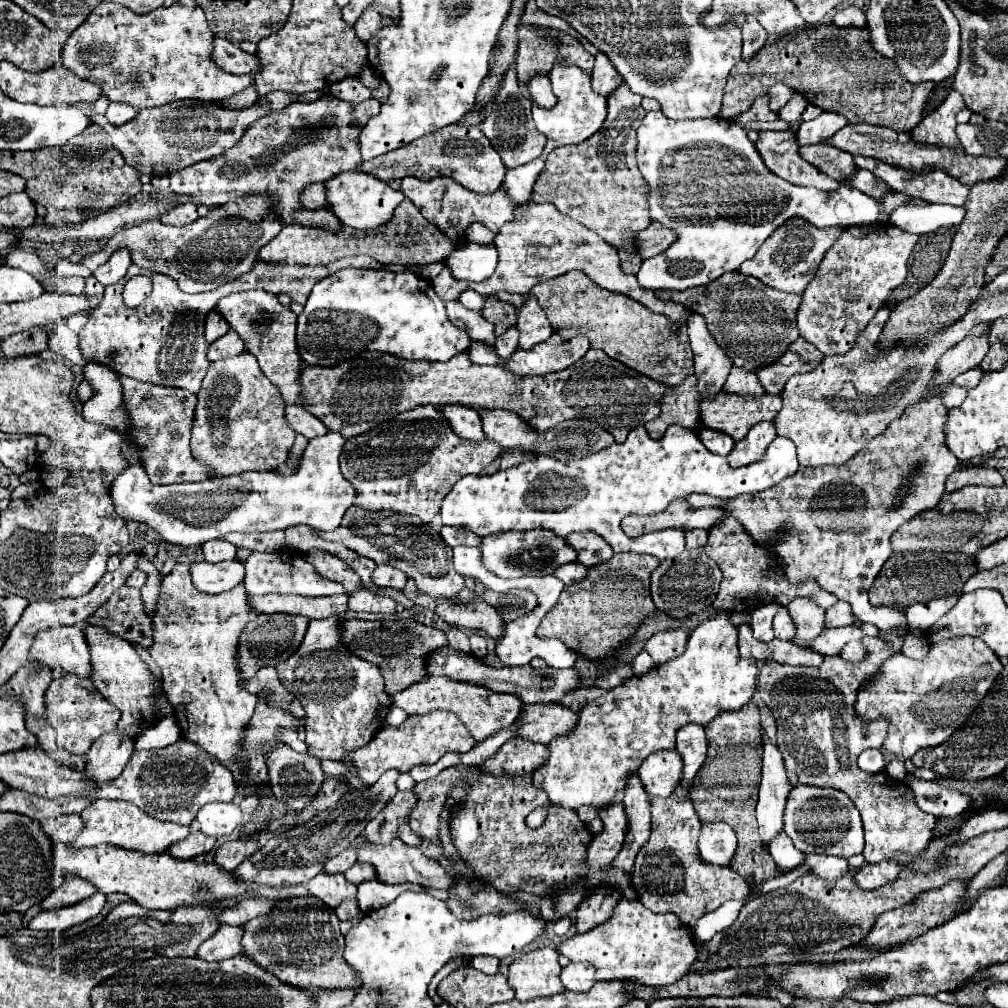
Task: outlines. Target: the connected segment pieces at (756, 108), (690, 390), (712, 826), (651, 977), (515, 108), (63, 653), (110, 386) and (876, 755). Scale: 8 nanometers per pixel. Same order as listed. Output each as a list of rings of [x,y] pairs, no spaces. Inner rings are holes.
[[[761,96],[761,98],[757,98],[753,104],[751,104],[751,108],[747,110],[747,112],[743,112],[735,122],[737,124],[747,124],[747,122],[751,122],[751,120],[777,120],[777,114],[775,112],[771,112],[769,110],[769,106],[767,106],[767,96]]]
[[[687,376],[683,384],[671,388],[665,394],[665,404],[661,404],[661,414],[647,422],[645,428],[651,438],[659,440],[669,424],[681,424],[685,428],[695,428],[699,418],[699,392],[697,378]]]
[[[709,822],[701,828],[699,852],[705,862],[715,866],[729,866],[737,850],[737,836],[725,822]]]
[[[621,898],[611,918],[589,932],[563,938],[557,946],[559,954],[571,962],[589,962],[595,966],[597,980],[637,980],[647,986],[675,984],[687,970],[699,960],[697,944],[677,914],[655,914],[647,910],[639,900]]]
[[[515,60],[509,66],[503,86],[495,98],[495,102],[491,102],[491,106],[487,108],[487,118],[481,124],[483,134],[489,138],[491,146],[497,150],[497,154],[501,156],[505,168],[517,168],[523,166],[527,162],[531,162],[533,158],[541,156],[547,138],[535,128],[535,122],[531,118],[531,102],[519,92],[519,84],[517,84],[517,70],[515,70]]]
[[[57,626],[39,632],[31,646],[31,656],[53,670],[63,670],[81,678],[91,678],[93,674],[89,644],[79,626]]]
[[[87,364],[87,380],[95,388],[95,398],[83,404],[83,418],[111,426],[115,432],[125,436],[129,432],[129,418],[121,406],[121,386],[117,374],[103,364]]]
[[[865,750],[863,754],[859,754],[859,760],[857,760],[857,766],[869,774],[875,774],[875,772],[881,772],[885,768],[883,764],[883,754],[881,750]]]

